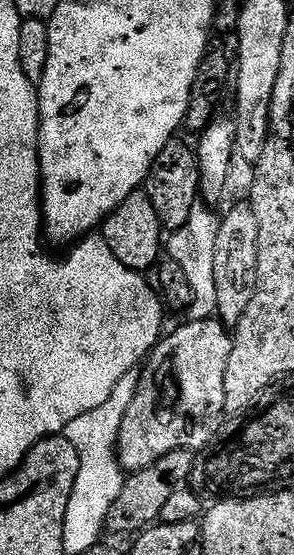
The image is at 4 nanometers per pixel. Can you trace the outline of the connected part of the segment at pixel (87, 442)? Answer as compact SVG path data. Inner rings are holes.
M132 370L112 389L108 401L104 405L96 405L84 417L76 417L66 426L64 437L72 441L76 453L80 457L80 473L76 477L76 485L72 489L71 504L81 505L93 503L95 505L109 505L116 497L120 497L120 489L125 485L127 476L124 474L121 465L118 463L116 448L118 445L118 433L120 425L124 421L124 413L128 413L128 405L132 405L132 397L136 395L138 388L139 372Z

